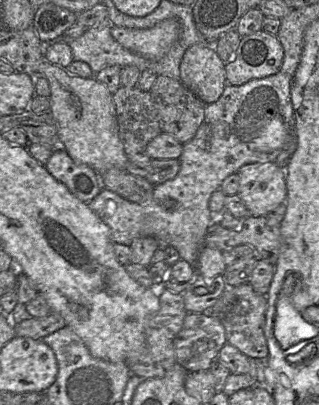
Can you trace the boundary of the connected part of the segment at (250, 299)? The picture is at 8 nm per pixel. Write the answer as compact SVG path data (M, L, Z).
M250 283L233 289L234 303L221 317L227 343L249 358L266 360L269 355L264 334L267 296L256 292Z

